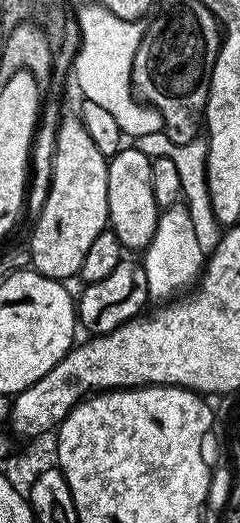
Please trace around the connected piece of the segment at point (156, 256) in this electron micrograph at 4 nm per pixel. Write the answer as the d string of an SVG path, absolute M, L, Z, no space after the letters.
M180 202L160 211L157 230L153 230L153 238L142 253L141 263L145 270L145 278L149 278L149 297L152 301L159 300L155 302L170 301L172 298L186 293L198 281L205 267L205 254L197 242L193 227L193 217L189 215L186 204Z

